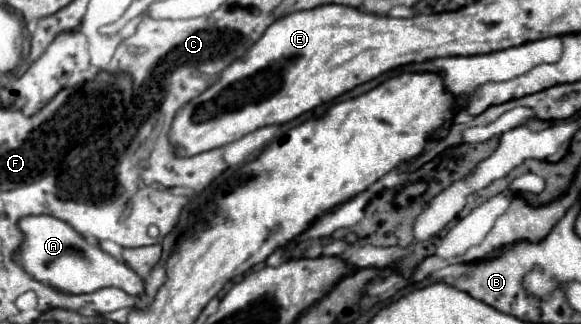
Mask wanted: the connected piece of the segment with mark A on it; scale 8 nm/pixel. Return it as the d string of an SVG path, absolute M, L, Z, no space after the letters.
M38 215L38 217L24 217L20 221L20 229L24 233L24 243L16 259L34 279L42 283L50 281L56 289L76 295L92 293L104 287L118 287L132 297L144 295L144 281L140 275L136 275L128 265L114 261L100 247L88 243L68 223L50 215Z

